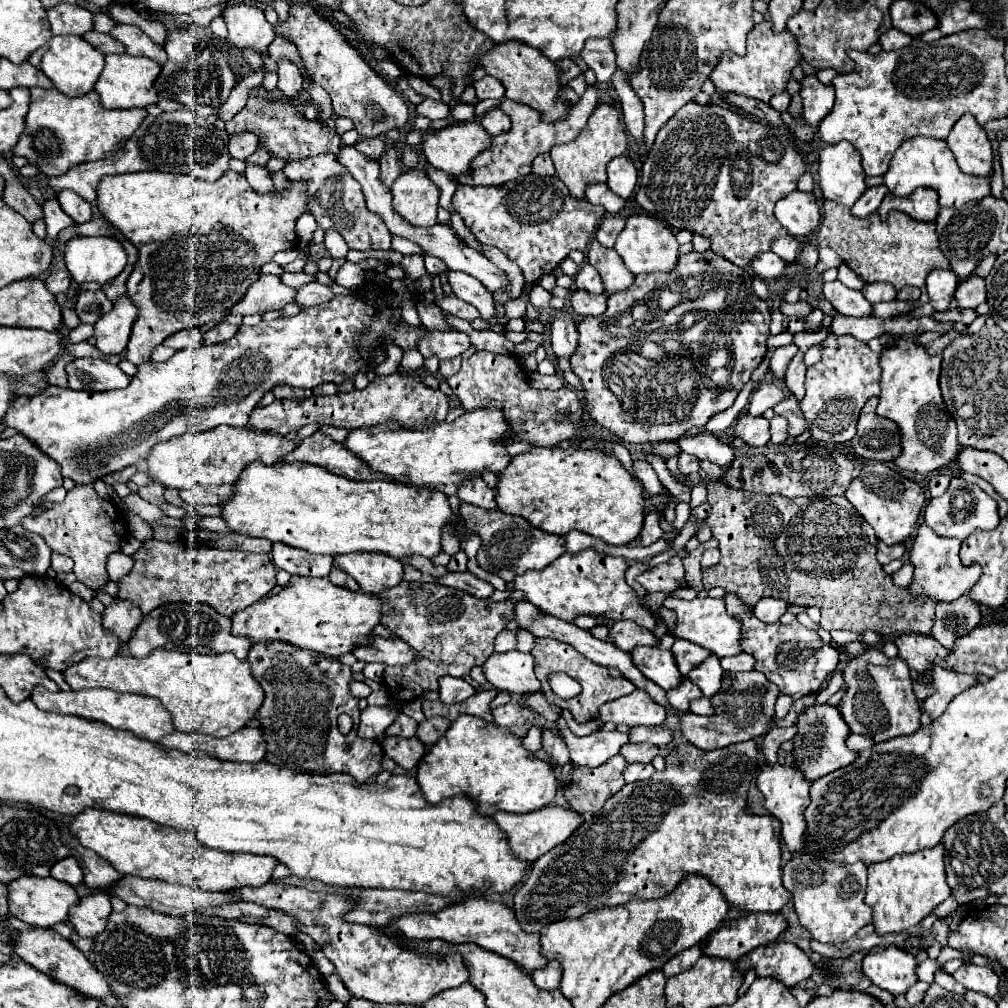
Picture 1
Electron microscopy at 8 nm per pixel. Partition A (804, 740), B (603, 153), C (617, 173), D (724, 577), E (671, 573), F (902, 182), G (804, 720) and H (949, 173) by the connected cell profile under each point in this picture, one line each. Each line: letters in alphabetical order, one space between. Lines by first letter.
A G
B
C
D
E
F H

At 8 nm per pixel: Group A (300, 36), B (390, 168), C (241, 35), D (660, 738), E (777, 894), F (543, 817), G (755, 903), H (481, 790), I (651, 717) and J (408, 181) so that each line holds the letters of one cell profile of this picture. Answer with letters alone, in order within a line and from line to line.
A
B
C
D
E G
F
H
I
J

